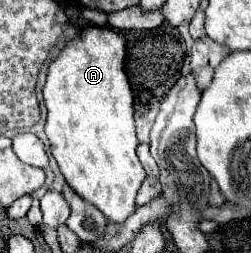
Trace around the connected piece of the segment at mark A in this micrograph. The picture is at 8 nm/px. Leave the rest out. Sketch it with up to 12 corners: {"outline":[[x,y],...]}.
{"outline":[[85,27],[49,65],[45,135],[109,221],[135,211],[127,39]]}

